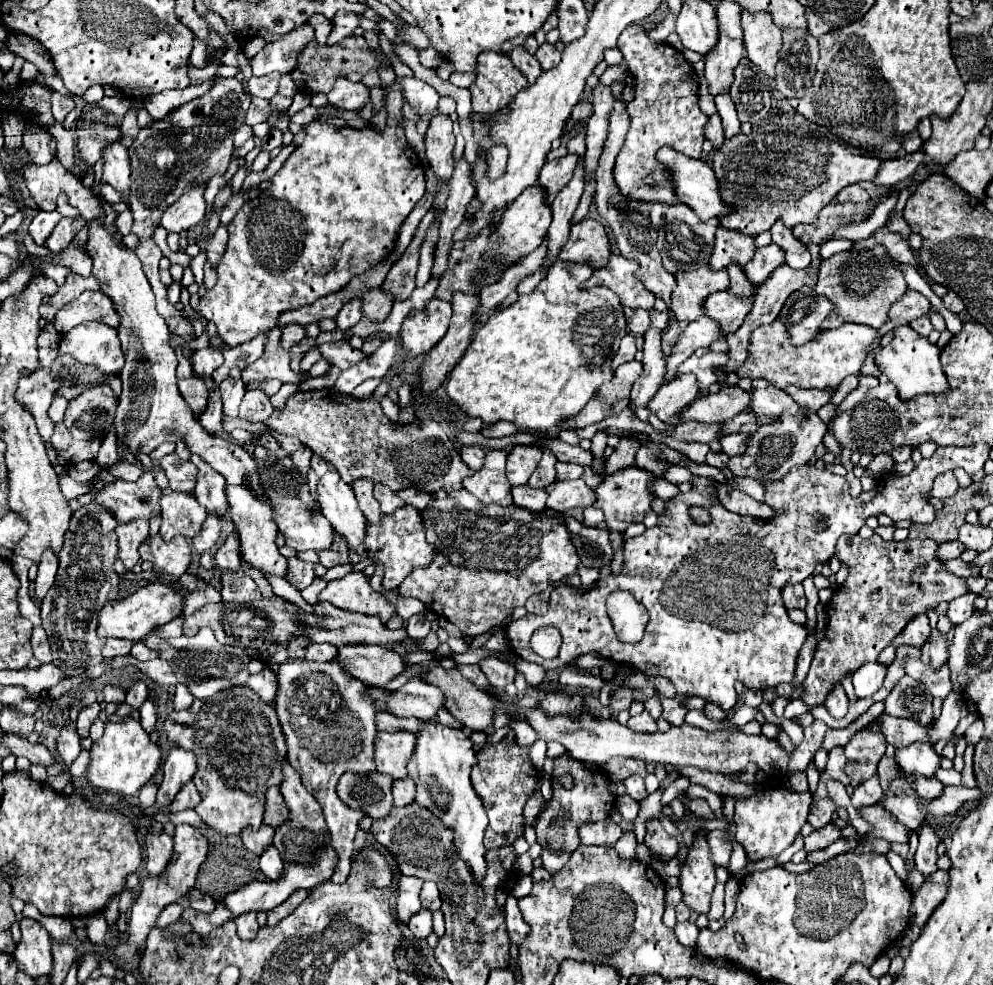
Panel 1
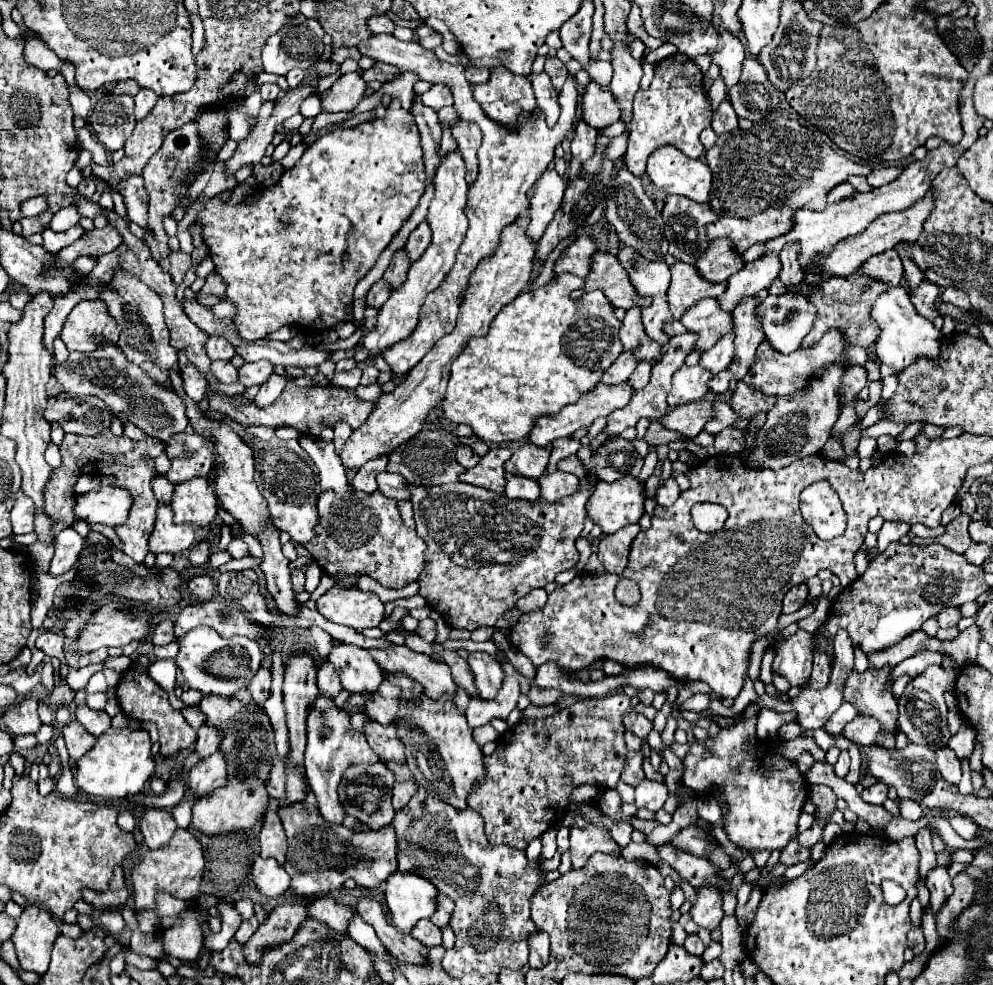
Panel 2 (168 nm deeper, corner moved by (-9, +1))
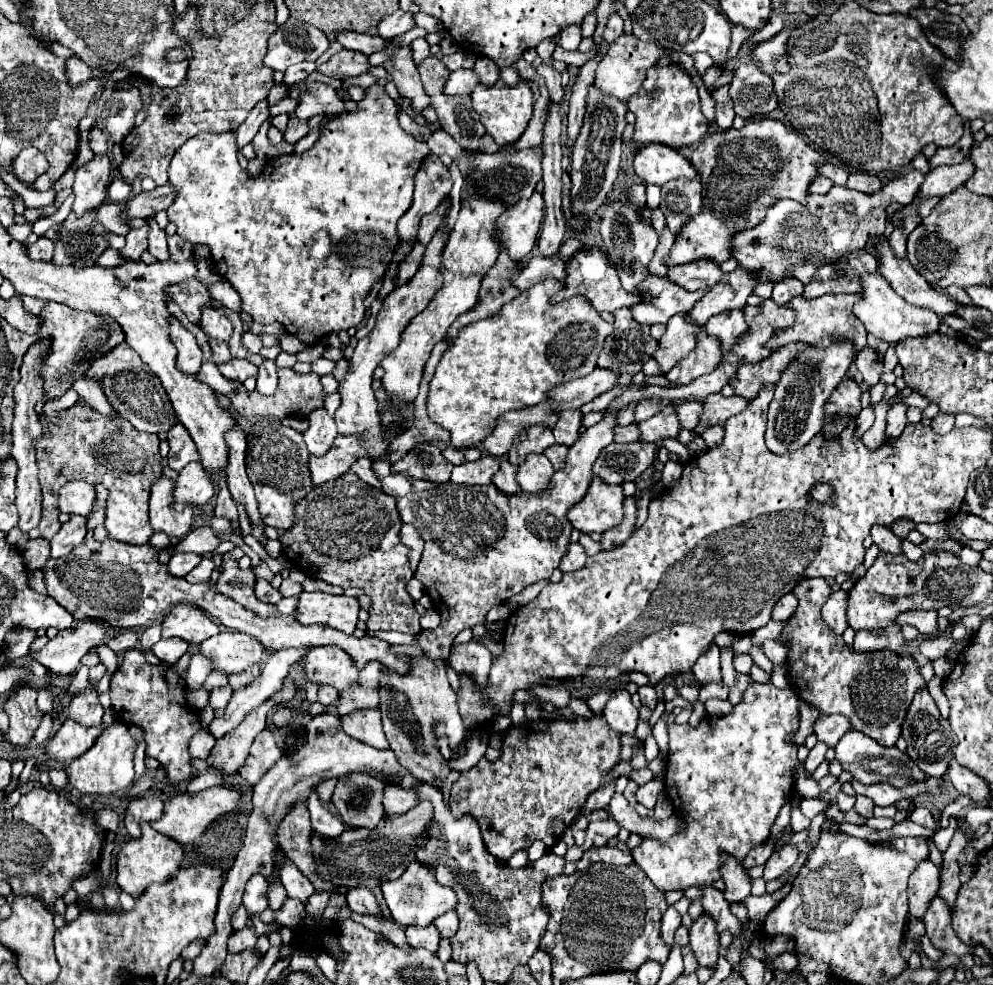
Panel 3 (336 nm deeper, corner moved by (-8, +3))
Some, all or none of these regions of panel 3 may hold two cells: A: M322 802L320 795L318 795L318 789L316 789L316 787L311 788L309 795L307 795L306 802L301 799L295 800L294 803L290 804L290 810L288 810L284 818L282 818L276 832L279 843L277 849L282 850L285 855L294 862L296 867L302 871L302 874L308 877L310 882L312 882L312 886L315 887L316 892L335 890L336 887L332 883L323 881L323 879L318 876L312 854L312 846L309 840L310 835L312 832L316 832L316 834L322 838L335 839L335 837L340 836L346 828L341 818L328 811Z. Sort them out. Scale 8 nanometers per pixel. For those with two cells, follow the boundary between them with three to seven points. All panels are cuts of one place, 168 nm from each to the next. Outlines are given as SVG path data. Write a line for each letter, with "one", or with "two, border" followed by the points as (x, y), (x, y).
A: two, border (306, 802), (309, 817), (312, 831)

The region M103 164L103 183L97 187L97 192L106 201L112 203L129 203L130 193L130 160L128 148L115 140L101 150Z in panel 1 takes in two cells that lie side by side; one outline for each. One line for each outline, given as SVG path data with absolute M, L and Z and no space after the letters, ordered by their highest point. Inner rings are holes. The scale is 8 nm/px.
M115 140L108 147L101 150L103 164L103 183L108 183L123 195L124 203L129 203L130 193L130 160L128 148Z
M101 183L97 187L97 192L106 201L109 201L112 203L120 203L123 201L123 195L117 192L116 189L108 183Z

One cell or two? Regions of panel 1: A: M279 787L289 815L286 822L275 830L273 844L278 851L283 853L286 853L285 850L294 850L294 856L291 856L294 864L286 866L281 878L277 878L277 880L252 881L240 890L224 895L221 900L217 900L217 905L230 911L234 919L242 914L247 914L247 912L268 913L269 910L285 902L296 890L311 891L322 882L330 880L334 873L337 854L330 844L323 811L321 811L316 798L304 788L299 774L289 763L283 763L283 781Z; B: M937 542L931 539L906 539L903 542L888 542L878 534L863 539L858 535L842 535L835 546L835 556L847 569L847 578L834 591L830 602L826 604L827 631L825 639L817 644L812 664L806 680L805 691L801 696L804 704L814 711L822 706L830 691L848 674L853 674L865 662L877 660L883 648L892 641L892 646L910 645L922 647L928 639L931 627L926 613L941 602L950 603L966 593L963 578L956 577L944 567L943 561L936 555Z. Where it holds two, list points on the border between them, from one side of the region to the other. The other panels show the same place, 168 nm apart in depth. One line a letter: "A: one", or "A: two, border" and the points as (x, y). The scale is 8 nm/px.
A: one
B: two, border (925, 613), (922, 612), (915, 616), (890, 640)

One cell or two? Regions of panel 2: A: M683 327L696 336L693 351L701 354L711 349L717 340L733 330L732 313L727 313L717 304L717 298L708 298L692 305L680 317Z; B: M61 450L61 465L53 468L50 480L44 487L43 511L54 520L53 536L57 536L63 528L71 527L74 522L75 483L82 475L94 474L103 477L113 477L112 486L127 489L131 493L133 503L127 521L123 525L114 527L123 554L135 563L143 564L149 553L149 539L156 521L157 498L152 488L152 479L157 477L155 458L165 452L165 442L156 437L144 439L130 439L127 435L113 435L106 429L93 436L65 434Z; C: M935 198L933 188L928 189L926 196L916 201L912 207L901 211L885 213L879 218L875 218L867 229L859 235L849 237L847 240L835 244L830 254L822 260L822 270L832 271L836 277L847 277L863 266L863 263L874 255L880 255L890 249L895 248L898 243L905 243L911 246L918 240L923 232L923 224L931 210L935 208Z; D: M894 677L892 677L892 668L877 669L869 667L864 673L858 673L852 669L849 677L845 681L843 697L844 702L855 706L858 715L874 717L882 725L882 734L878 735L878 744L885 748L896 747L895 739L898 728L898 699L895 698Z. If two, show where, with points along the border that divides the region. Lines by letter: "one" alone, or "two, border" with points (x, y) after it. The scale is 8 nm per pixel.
A: one
B: one
C: one
D: one

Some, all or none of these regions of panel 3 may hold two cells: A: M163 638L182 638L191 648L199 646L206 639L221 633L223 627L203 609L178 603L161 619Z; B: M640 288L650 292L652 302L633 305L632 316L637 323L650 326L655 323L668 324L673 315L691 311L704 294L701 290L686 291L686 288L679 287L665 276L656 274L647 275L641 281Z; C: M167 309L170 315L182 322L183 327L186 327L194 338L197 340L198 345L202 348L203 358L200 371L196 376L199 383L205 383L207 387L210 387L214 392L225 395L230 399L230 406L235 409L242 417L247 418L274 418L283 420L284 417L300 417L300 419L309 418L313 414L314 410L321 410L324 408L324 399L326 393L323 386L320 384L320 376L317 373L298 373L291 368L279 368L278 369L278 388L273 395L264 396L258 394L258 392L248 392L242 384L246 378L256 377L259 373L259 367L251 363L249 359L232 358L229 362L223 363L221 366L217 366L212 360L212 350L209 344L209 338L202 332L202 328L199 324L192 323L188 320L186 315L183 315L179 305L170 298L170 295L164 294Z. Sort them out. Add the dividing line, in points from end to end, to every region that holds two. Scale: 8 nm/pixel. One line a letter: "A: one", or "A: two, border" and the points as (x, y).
A: one
B: one
C: two, border (218, 366), (217, 368), (223, 374), (241, 382)

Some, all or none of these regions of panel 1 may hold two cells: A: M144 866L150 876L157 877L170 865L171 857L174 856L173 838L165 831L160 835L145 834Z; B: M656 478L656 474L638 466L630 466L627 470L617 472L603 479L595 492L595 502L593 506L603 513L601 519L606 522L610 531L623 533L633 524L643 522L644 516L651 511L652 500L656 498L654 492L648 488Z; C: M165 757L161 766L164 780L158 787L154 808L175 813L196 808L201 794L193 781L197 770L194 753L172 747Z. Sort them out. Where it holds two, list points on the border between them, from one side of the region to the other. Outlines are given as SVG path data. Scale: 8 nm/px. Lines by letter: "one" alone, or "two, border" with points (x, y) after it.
A: one
B: one
C: two, border (192, 781), (188, 781), (175, 794), (167, 810)

